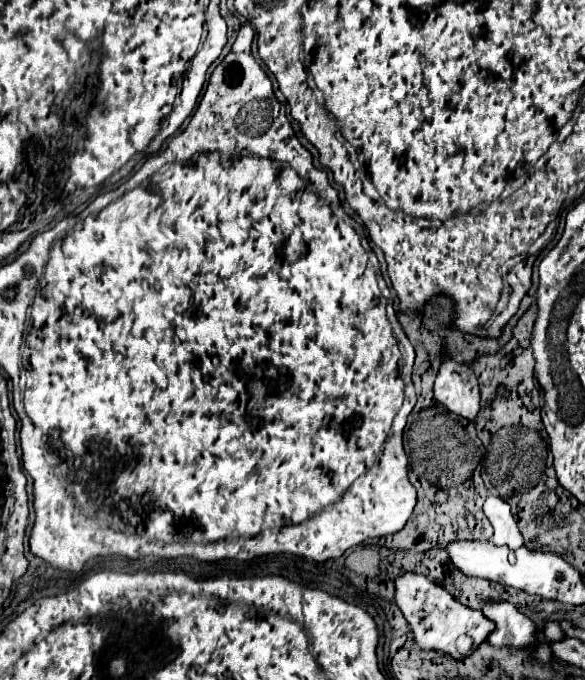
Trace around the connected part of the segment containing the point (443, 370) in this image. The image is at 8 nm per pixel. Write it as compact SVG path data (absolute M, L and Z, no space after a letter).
M444 360L434 384L434 398L450 412L476 420L480 412L480 386L472 368Z

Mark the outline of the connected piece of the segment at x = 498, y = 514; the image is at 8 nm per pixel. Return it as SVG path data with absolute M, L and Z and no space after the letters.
M488 496L484 502L484 514L494 526L494 536L492 542L496 546L508 546L508 548L518 548L524 546L524 538L520 528L516 526L516 520L510 512L510 506L500 500L498 496Z

